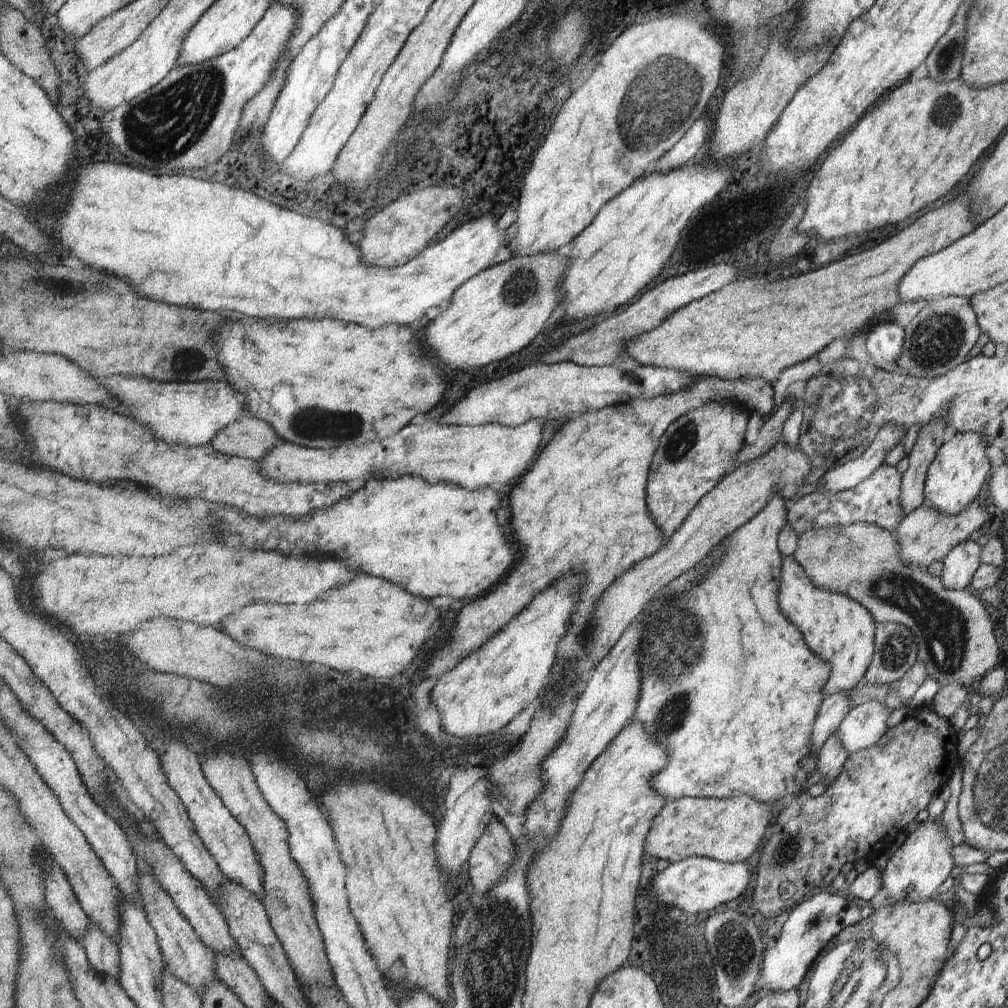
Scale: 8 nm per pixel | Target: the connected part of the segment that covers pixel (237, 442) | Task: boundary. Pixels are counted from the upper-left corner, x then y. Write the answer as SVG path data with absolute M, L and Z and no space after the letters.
M241 417L217 433L210 443L223 454L260 461L280 442L274 426L255 417Z

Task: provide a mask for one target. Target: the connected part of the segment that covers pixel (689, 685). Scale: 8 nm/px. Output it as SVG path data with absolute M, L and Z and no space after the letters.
M774 493L768 503L747 523L736 528L724 540L721 540L724 550L720 553L718 562L709 568L699 579L697 586L688 593L678 595L662 603L648 621L642 641L642 656L640 667L642 668L642 691L635 719L645 723L652 739L661 741L670 752L670 761L667 767L652 779L652 785L667 800L681 797L728 799L747 794L759 803L772 805L777 799L788 799L801 792L801 784L797 784L797 774L801 766L805 764L805 758L812 746L812 724L816 717L819 705L824 694L821 688L828 679L830 666L819 660L815 654L809 652L809 648L803 644L801 634L797 628L793 628L785 616L777 610L777 580L779 580L779 566L782 555L777 551L777 534L786 522L786 509L783 499Z

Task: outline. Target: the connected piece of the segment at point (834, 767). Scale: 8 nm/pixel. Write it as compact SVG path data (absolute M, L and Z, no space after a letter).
M837 730L833 731L827 740L817 750L816 771L821 774L825 786L838 775L843 761L848 756L848 752L844 751L841 746L840 738Z

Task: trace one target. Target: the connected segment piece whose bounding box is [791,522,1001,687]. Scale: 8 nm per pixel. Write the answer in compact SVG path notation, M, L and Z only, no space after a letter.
M858 522L833 525L802 532L796 540L792 559L801 565L809 580L820 589L848 596L861 604L875 623L902 624L915 637L916 660L925 665L927 676L938 685L962 681L972 687L989 669L997 665L1001 643L995 640L991 612L970 589L953 590L941 585L937 577L917 565L906 565L899 556L894 535L878 526Z

